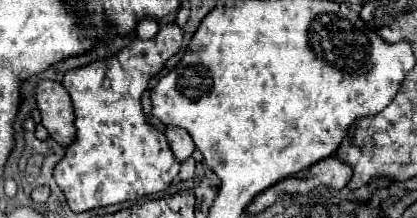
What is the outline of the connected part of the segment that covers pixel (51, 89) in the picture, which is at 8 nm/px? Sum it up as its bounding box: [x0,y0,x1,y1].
[36,81,76,149]

